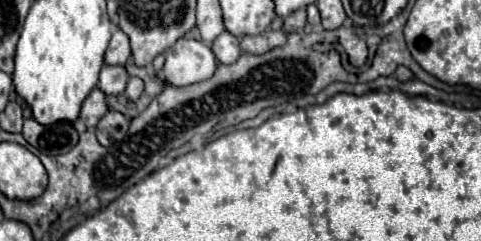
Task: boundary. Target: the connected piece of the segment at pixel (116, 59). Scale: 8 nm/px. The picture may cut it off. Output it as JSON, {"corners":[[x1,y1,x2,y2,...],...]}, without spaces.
{"corners":[[115,29,113,37,109,41,109,47,105,51,105,63,107,65,125,65,129,55,131,55,129,39,125,37,125,33,121,33,121,29]]}

